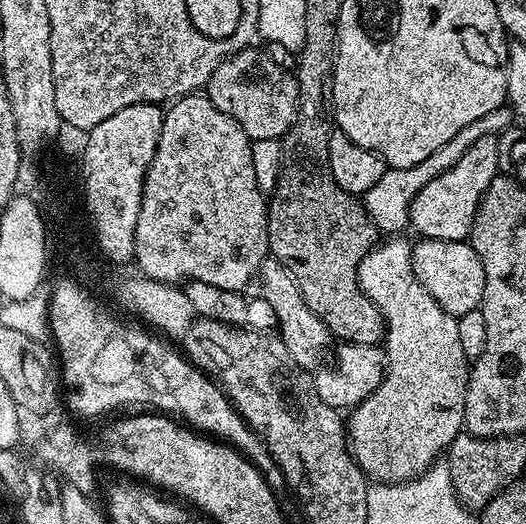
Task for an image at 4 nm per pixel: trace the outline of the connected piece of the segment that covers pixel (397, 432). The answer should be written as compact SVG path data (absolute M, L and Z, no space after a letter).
M387 239L361 259L359 286L361 291L381 311L385 322L385 376L383 382L354 409L345 421L347 444L351 457L372 482L398 483L419 476L450 449L453 439L464 428L465 391L469 376L469 359L461 351L457 319L446 313L421 287L411 262L408 242Z

